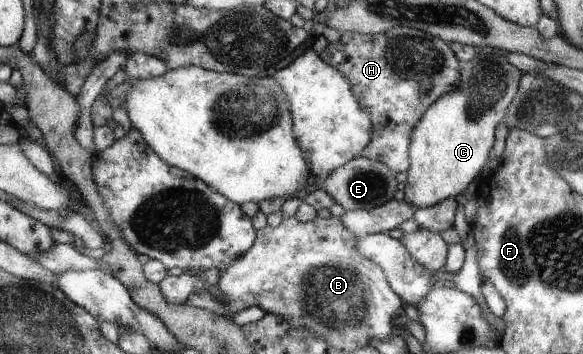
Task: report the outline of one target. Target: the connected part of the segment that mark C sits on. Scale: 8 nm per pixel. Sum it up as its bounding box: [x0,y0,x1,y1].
[404,46,523,209]

